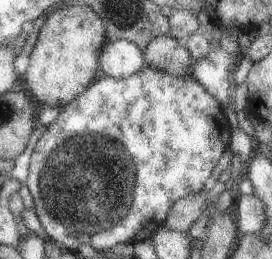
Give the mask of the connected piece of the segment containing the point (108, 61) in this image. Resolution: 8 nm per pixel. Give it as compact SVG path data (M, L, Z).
M123 39L106 40L99 57L100 73L116 79L133 76L143 64L143 50Z

